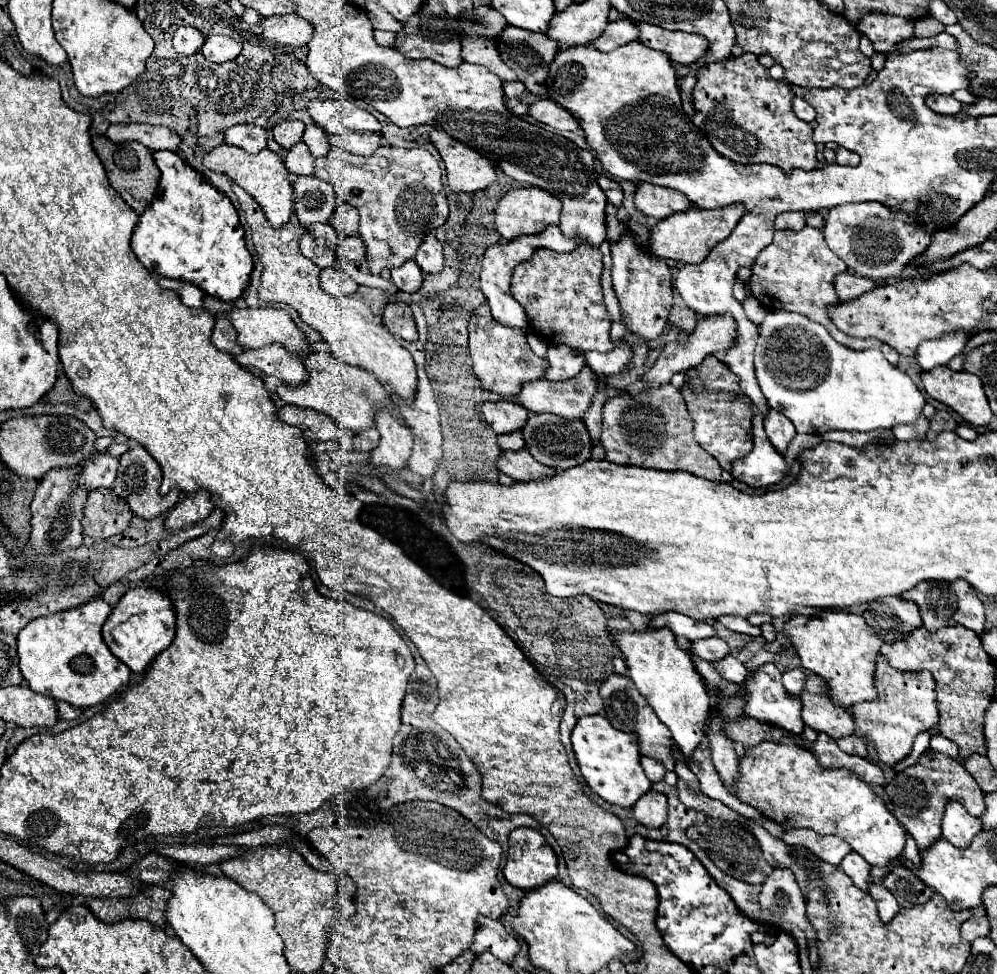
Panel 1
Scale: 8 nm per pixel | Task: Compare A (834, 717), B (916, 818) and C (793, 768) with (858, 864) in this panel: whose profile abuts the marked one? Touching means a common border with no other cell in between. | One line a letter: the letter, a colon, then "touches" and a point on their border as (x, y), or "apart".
A: apart
B: apart
C: touches (862, 857)

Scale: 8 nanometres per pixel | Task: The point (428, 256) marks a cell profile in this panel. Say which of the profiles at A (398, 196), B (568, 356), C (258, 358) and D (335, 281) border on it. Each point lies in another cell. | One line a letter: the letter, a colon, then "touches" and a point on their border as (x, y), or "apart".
A: touches (420, 243)
B: apart
C: apart
D: apart

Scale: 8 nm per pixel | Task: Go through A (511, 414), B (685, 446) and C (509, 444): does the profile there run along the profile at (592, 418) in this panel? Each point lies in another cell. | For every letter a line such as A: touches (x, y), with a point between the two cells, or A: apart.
A: apart
B: touches (601, 421)
C: apart

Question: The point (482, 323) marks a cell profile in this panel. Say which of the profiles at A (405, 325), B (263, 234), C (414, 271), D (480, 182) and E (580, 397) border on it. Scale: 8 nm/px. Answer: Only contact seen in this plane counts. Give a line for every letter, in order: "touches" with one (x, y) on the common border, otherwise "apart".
A: apart
B: apart
C: apart
D: apart
E: touches (525, 383)

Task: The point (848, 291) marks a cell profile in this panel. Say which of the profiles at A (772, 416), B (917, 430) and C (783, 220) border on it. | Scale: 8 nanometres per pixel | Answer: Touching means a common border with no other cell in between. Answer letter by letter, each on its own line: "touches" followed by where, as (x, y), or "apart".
A: apart
B: apart
C: apart

